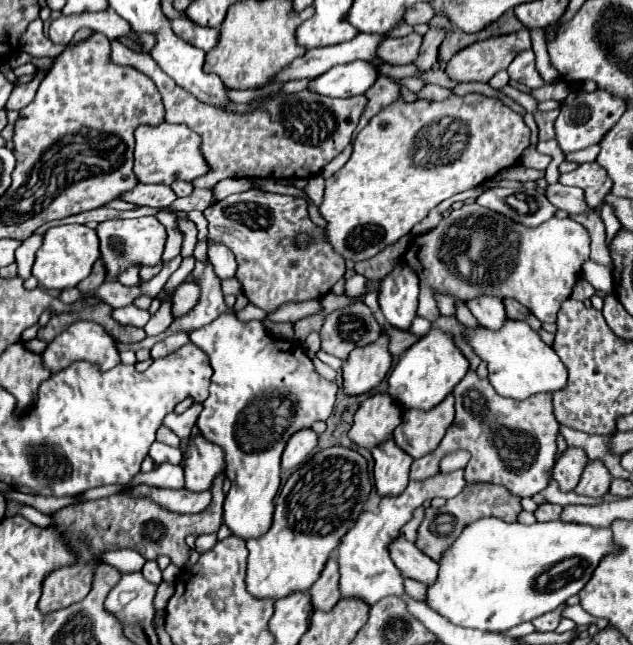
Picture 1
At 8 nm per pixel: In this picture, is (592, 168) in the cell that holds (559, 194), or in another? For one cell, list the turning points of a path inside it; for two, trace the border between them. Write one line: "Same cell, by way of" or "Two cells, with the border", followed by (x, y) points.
Two cells, with the border (559, 183), (562, 185), (579, 187), (581, 190), (584, 190), (585, 202), (590, 207), (593, 207), (597, 210)

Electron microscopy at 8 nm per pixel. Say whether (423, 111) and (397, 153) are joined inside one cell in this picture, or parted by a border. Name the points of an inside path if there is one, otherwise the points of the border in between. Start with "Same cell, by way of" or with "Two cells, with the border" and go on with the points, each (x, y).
Same cell, by way of (408, 142)

